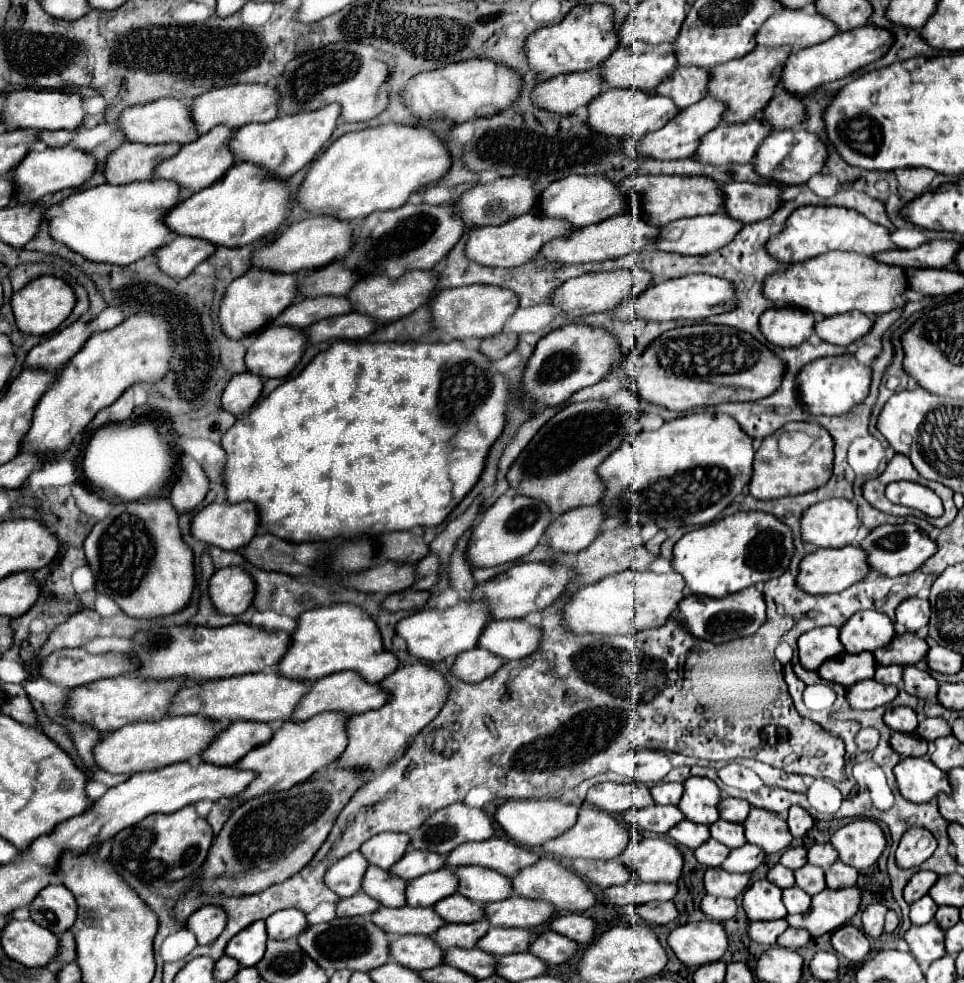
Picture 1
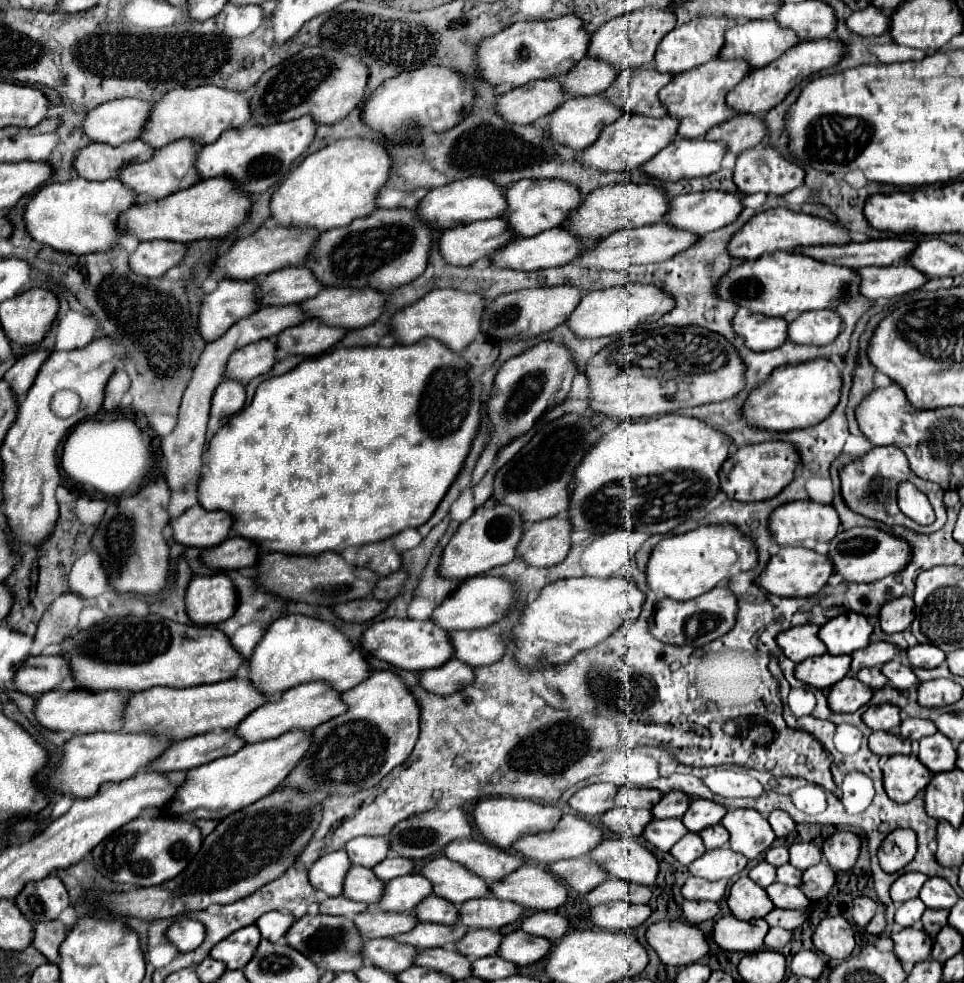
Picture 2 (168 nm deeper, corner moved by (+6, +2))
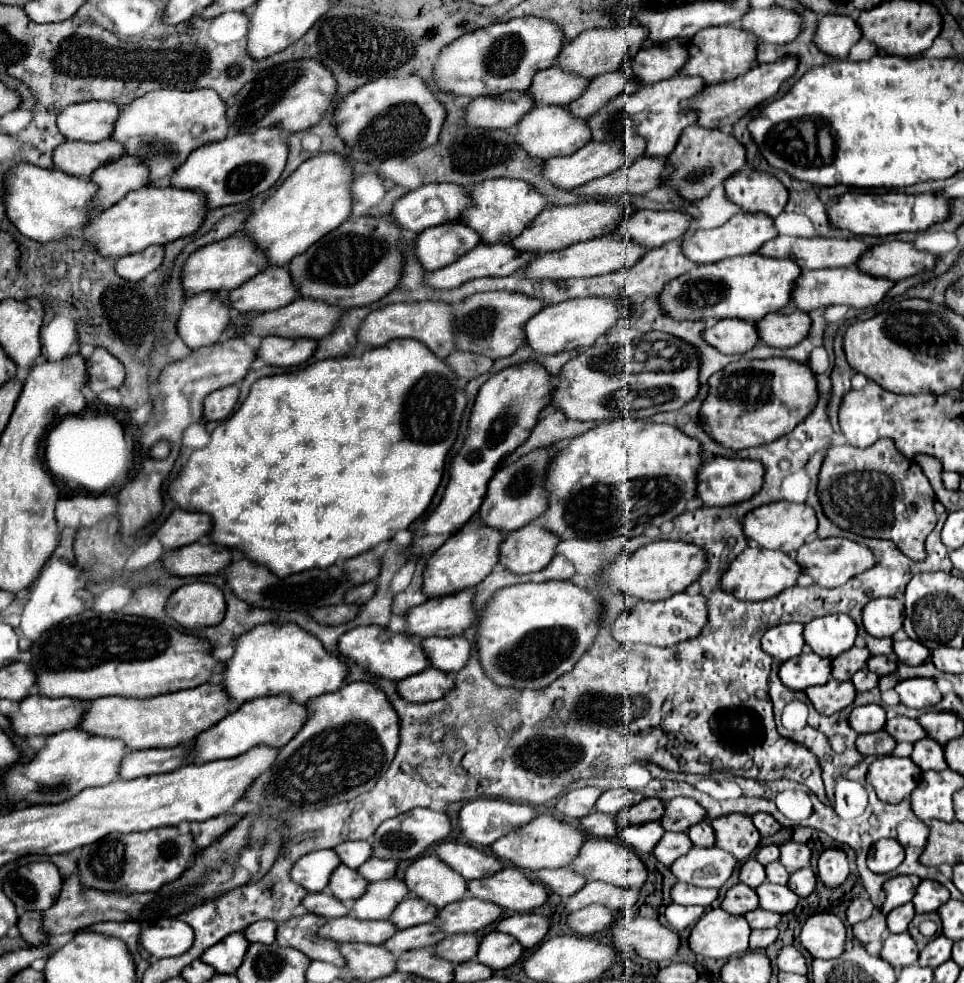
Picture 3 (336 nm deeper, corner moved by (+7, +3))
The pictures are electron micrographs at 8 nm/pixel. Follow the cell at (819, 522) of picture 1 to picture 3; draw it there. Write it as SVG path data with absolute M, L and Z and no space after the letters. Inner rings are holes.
M776 501L776 503L768 503L764 507L758 507L754 511L750 511L744 517L744 533L748 539L756 541L760 547L764 549L780 549L784 553L792 553L798 551L806 539L816 533L818 529L818 519L816 513L810 505L806 503L790 503L790 501Z

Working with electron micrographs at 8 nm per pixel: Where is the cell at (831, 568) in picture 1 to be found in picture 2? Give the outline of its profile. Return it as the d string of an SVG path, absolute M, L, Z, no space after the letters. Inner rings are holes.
M787 546L769 558L763 572L755 578L755 584L775 596L787 596L787 598L813 596L827 584L827 578L831 574L833 574L833 564L827 556L807 550L807 548L789 548Z

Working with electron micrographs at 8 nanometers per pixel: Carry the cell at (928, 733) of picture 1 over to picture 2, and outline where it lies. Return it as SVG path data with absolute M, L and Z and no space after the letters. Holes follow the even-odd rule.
M905 718L905 720L901 720L901 726L899 726L899 734L909 740L921 740L935 732L937 732L935 724L931 720L923 720L923 718Z

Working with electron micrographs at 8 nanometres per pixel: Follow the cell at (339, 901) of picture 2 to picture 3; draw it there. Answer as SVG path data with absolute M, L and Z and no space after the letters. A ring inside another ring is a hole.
M308 893L302 901L302 905L306 907L306 911L310 913L316 913L316 915L322 915L326 919L332 919L332 917L344 917L350 913L348 905L338 901L334 895L330 893Z

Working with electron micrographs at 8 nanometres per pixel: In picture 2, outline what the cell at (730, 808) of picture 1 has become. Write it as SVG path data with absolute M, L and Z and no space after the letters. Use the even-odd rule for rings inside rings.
M695 798L691 800L689 810L683 814L681 822L689 832L701 832L707 826L715 826L721 822L725 816L725 808L721 804L715 804L705 798Z

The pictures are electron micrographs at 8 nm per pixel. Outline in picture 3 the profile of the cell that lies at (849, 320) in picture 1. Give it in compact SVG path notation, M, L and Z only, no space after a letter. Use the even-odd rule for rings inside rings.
M790 305L788 309L780 309L780 313L770 313L764 321L758 321L758 333L764 343L770 347L792 347L808 337L812 319L806 311Z

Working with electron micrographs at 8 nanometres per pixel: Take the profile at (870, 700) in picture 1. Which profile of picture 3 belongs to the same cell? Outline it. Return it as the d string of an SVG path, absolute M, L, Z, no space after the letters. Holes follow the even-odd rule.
M830 679L824 685L814 685L814 687L806 689L806 695L814 703L816 711L820 711L824 715L834 715L854 703L856 689L854 689L852 681Z

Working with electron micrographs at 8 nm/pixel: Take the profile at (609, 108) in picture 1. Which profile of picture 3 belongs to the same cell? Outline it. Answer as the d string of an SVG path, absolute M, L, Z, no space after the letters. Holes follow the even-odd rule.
M536 105L536 109L532 109L532 113L528 113L528 117L524 117L524 121L520 121L520 125L516 127L518 145L530 155L540 159L572 155L576 149L584 147L590 139L592 139L592 133L590 133L588 121L572 115L570 109L562 105Z

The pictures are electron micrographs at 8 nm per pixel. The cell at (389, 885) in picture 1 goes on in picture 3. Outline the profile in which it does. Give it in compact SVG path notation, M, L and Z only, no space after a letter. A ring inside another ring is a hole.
M340 865L330 877L328 893L338 897L340 901L348 901L348 899L354 901L362 893L366 893L366 887L368 887L368 881L364 881L364 877L360 877L356 869Z

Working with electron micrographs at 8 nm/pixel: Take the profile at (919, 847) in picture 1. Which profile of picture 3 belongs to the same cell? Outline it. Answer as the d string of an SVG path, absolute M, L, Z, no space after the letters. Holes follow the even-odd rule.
M880 839L868 853L868 869L874 873L890 873L904 861L904 847L896 839Z

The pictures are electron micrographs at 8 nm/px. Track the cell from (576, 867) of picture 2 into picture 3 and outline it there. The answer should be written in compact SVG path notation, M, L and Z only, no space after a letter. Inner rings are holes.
M570 867L542 869L542 871L534 873L534 879L562 897L570 897L572 893L578 893L586 883L586 879L580 877L578 873L574 873Z

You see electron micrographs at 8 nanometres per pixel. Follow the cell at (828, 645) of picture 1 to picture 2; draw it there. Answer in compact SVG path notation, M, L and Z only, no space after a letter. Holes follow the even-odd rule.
M803 624L803 626L795 626L781 632L775 640L783 650L783 654L797 664L809 656L819 656L827 652L817 638L817 630L819 626L815 624Z

